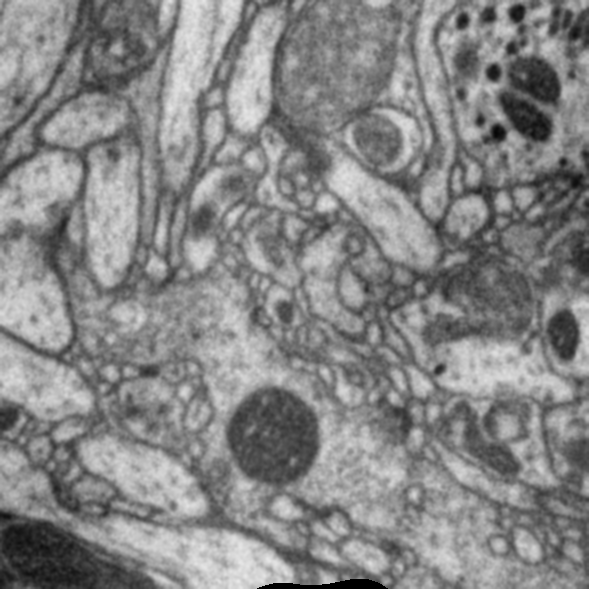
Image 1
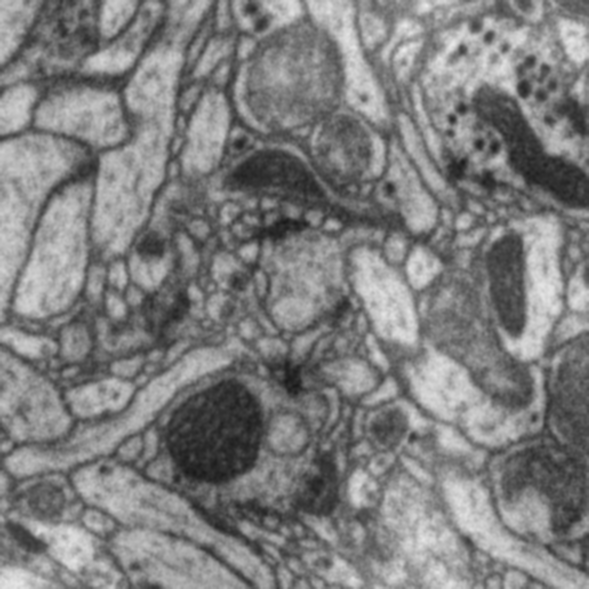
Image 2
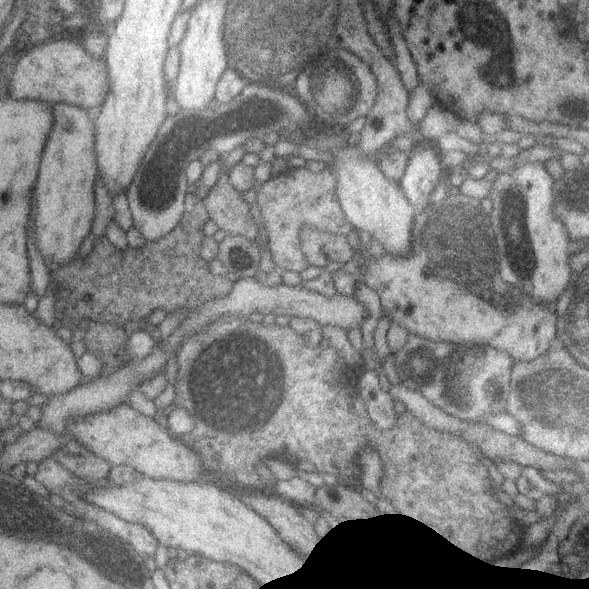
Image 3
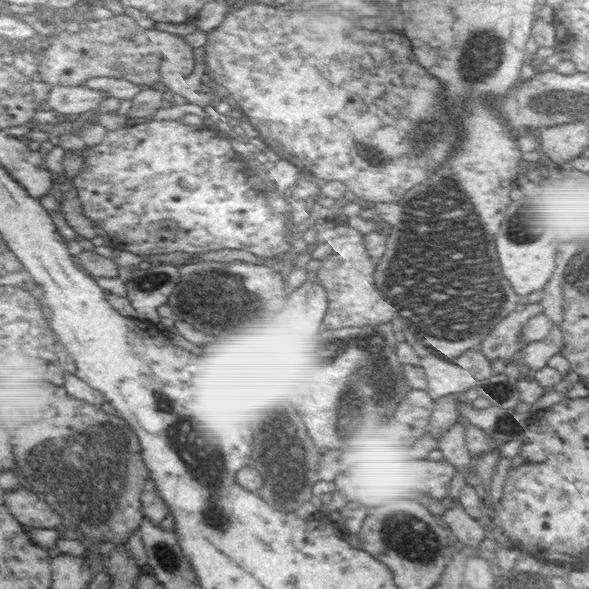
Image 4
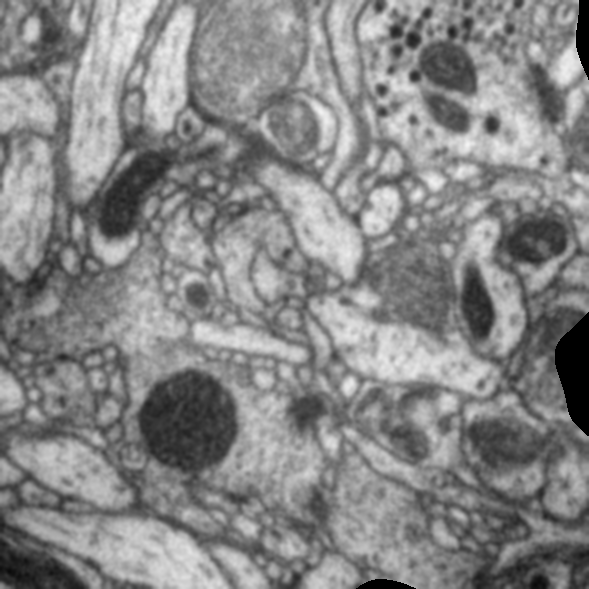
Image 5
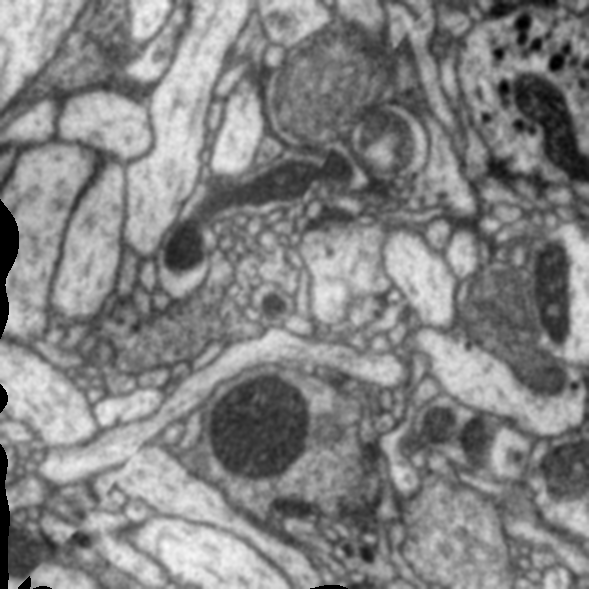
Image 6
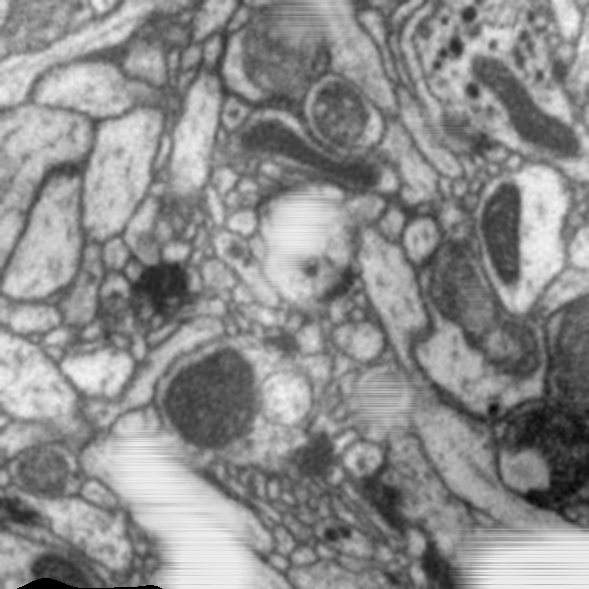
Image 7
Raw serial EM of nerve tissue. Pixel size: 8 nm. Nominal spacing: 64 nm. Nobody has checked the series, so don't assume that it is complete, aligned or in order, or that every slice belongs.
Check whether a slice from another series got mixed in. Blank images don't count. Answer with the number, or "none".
4

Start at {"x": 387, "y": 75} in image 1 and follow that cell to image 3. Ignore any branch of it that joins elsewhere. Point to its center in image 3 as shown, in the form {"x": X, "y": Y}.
{"x": 300, "y": 2}

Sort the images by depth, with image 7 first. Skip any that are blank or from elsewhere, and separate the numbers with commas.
7, 2, 6, 3, 5, 1

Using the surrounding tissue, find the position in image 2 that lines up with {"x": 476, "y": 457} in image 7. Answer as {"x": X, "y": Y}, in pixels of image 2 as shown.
{"x": 475, "y": 494}

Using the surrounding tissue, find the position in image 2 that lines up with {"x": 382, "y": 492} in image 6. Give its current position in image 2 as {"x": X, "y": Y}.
{"x": 341, "y": 498}

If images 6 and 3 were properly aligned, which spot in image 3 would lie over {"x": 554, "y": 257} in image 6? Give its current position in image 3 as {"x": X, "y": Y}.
{"x": 512, "y": 185}

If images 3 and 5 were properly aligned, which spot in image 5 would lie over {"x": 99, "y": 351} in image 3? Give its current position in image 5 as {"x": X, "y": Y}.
{"x": 52, "y": 384}

